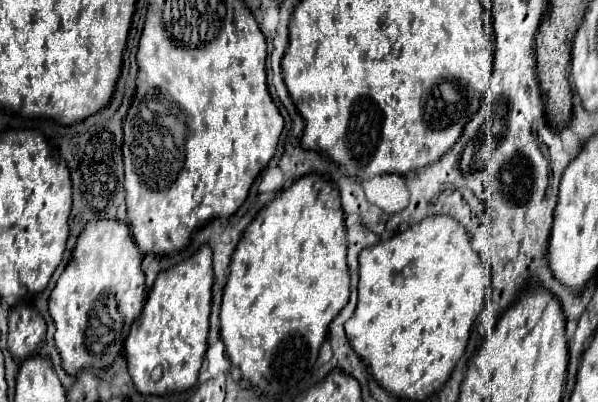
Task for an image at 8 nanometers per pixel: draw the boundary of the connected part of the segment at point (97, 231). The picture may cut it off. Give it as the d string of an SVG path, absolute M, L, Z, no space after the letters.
M93 222L77 238L73 256L49 298L49 312L57 326L55 342L67 374L73 376L83 368L107 370L121 354L129 328L145 304L141 260L143 254L123 222Z

